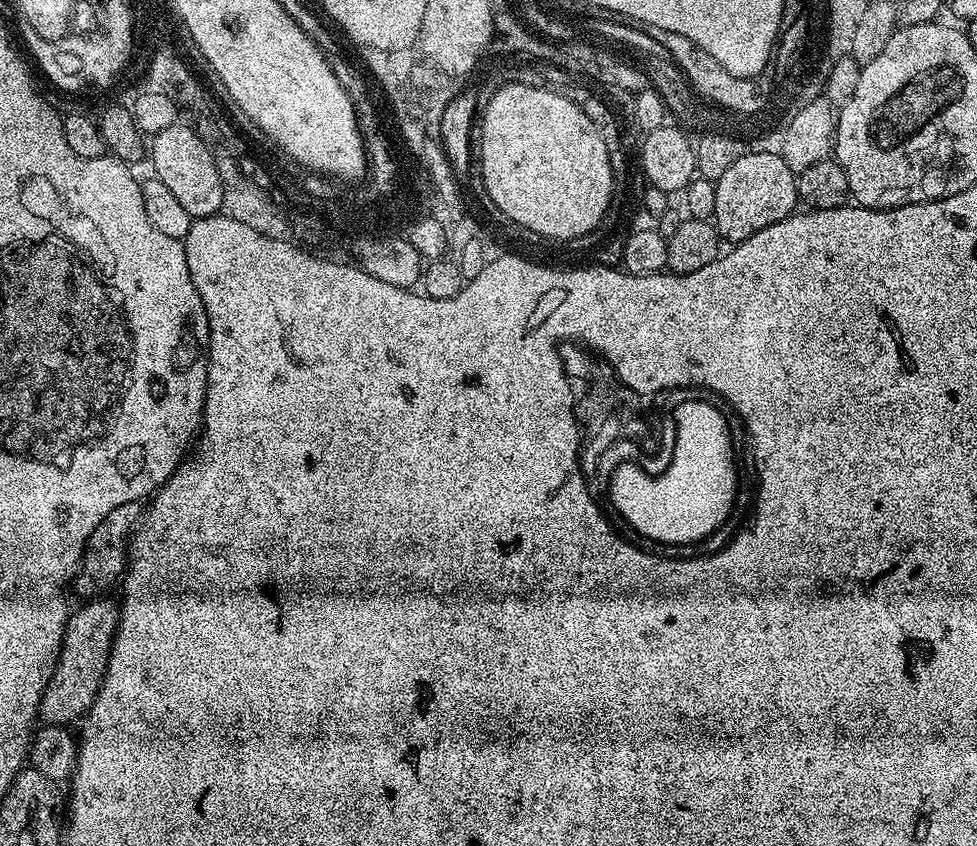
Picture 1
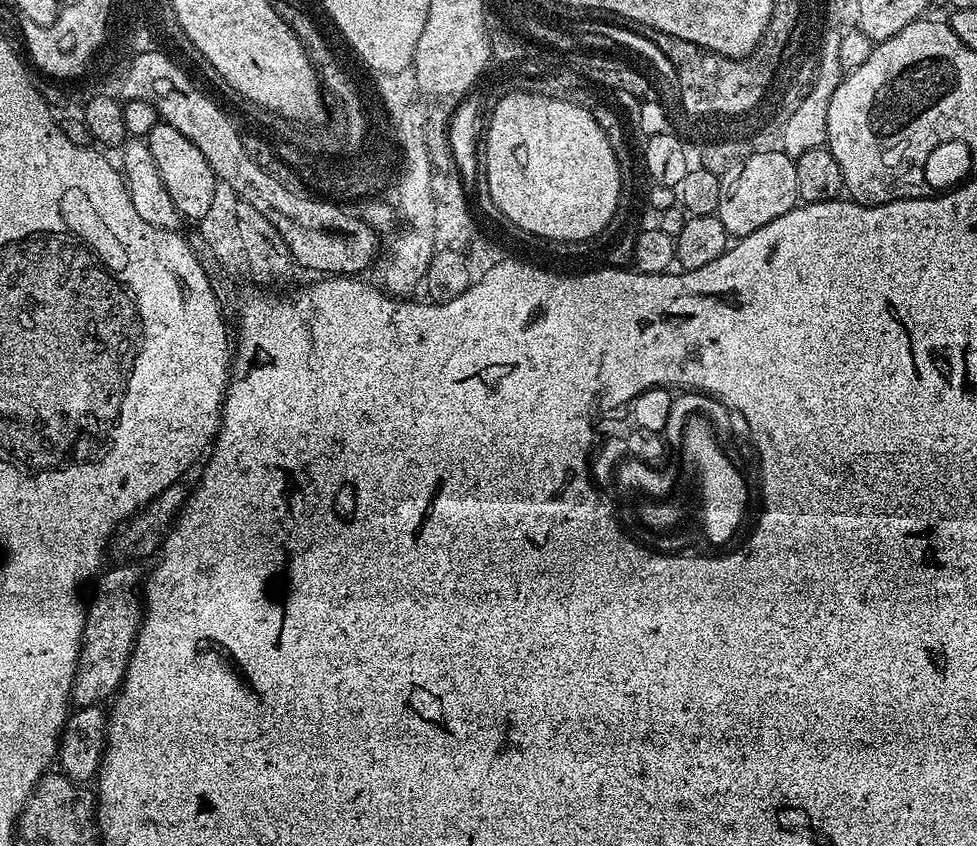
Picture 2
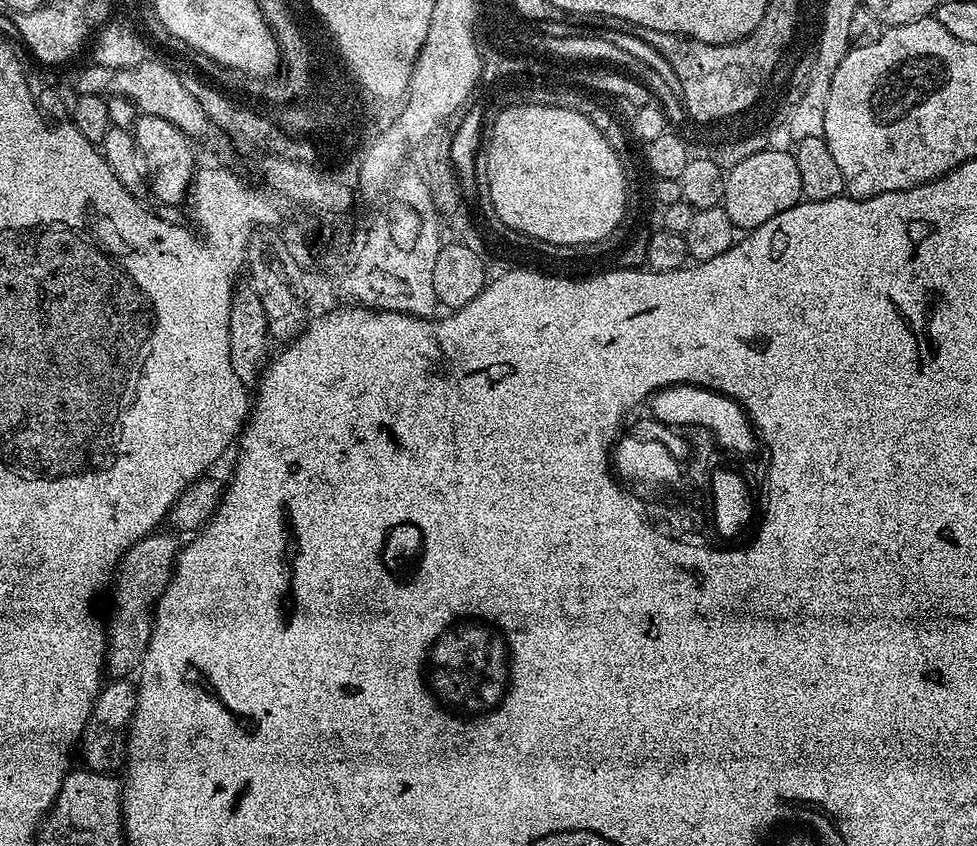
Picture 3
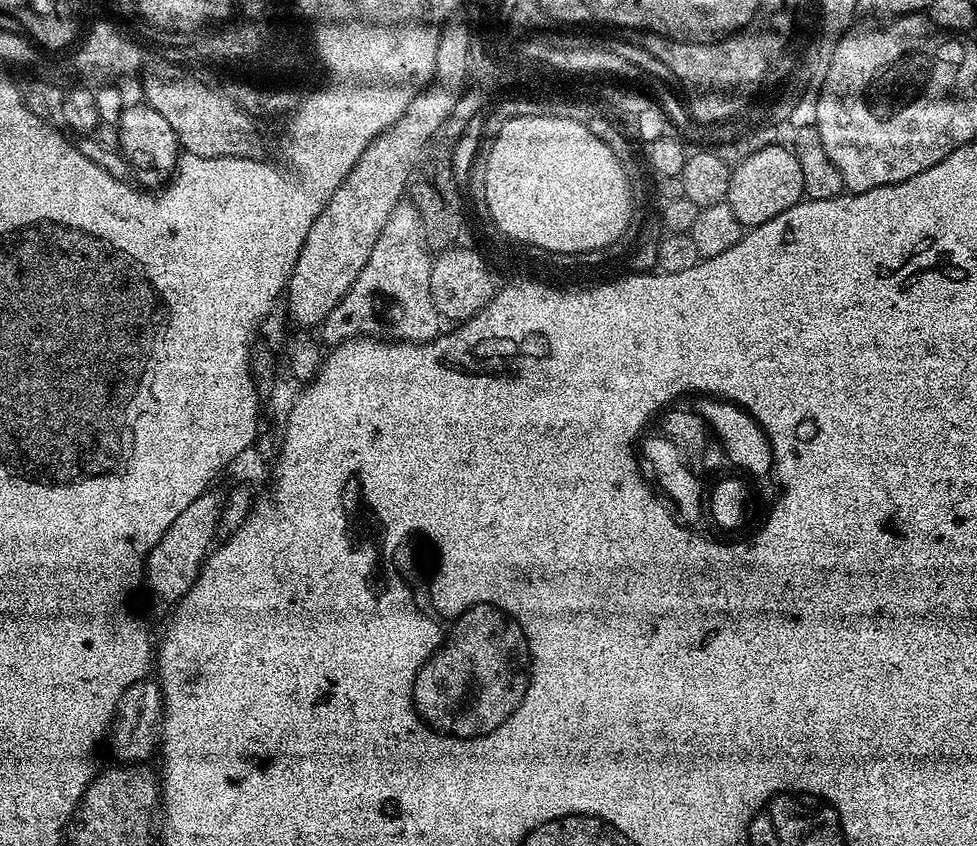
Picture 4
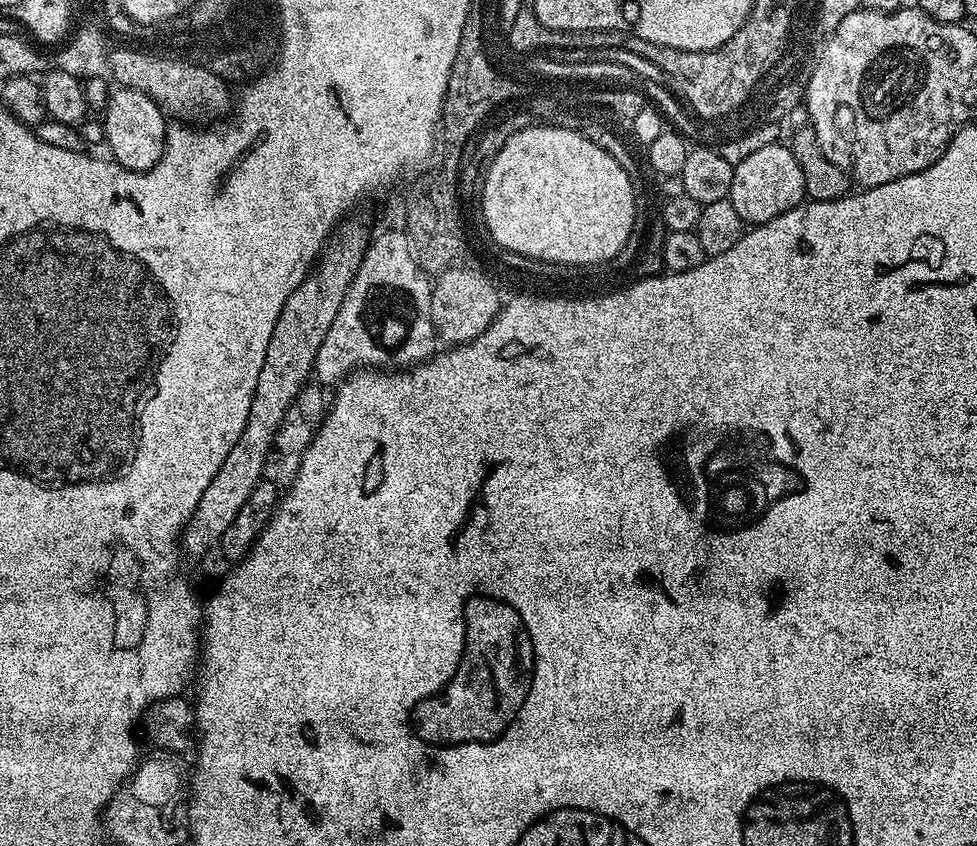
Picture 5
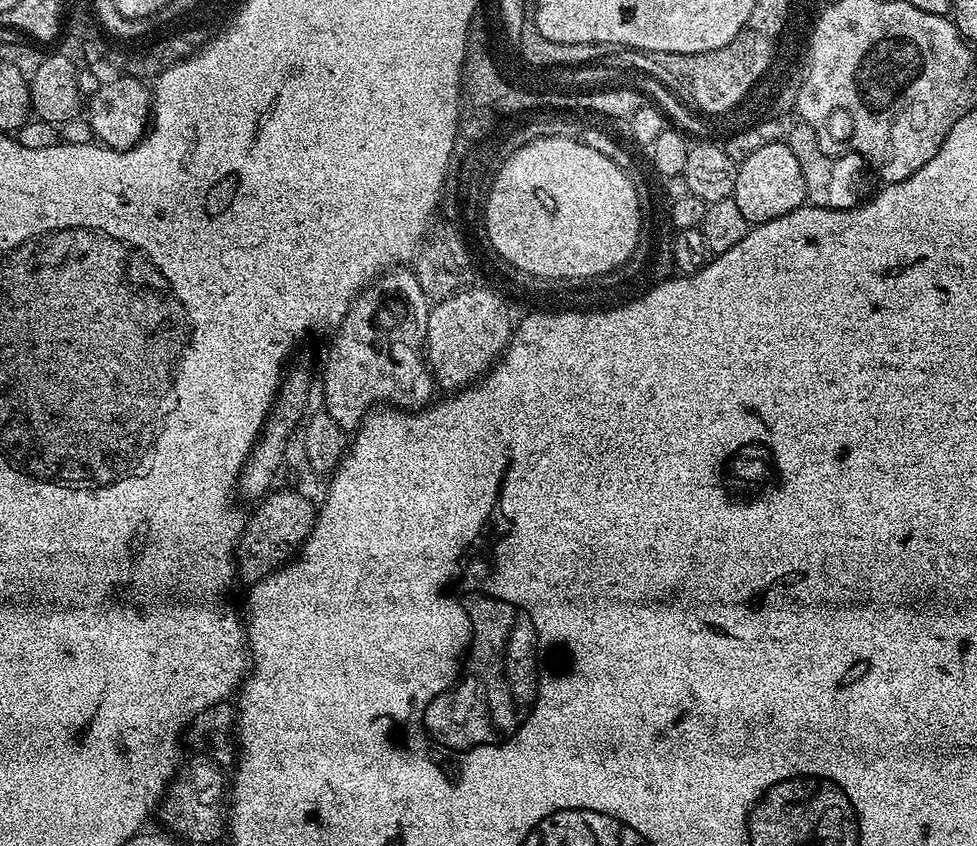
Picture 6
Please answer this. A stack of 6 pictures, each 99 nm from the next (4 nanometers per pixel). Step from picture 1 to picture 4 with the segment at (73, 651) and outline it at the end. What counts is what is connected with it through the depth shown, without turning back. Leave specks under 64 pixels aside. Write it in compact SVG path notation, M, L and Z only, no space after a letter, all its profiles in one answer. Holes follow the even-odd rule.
M207 496L196 498L196 504L190 502L192 508L186 508L178 518L170 524L170 530L162 534L158 546L150 552L145 561L143 583L148 584L147 595L157 596L162 600L176 599L184 588L194 586L196 575L204 567L204 544L208 544L208 536L212 536L212 524L216 524L216 508L219 497Z

